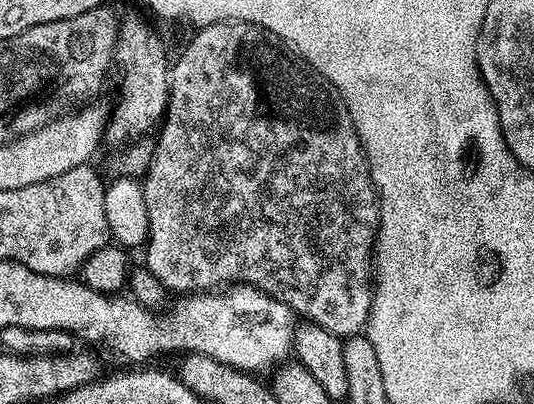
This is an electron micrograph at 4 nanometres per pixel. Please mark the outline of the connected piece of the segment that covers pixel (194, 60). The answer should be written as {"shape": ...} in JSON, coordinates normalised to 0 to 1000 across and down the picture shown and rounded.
{"shape":[[[433,50],[419,59],[393,59],[386,69],[369,72],[361,82],[365,89],[348,109],[348,121],[333,139],[333,151],[316,161],[318,171],[318,250],[311,257],[307,295],[300,307],[300,324],[294,329],[296,359],[290,354],[281,389],[281,413],[273,418],[273,433],[264,448],[266,485],[264,502],[273,510],[273,559],[277,582],[270,606],[273,644],[270,661],[311,710],[318,728],[391,728],[418,708],[436,708],[440,703],[470,703],[476,713],[485,713],[489,723],[500,723],[509,738],[532,748],[567,795],[596,802],[607,817],[614,817],[622,829],[635,837],[672,829],[684,814],[685,790],[697,757],[700,718],[697,710],[697,626],[700,619],[700,587],[708,579],[708,475],[700,468],[700,453],[693,438],[693,413],[685,399],[685,374],[678,366],[678,354],[670,339],[670,324],[663,317],[659,292],[648,272],[648,255],[640,248],[640,230],[620,213],[601,183],[584,166],[571,158],[560,139],[552,139],[528,101],[519,99],[502,74],[494,74],[478,59],[461,59],[453,50]]]}

